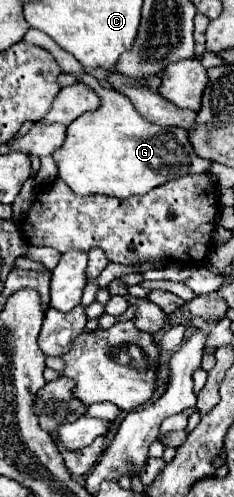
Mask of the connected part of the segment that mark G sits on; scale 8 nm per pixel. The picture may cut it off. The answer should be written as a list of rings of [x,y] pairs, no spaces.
[[[30,28],[23,41],[46,49],[58,60],[64,72],[76,74],[78,80],[92,86],[100,96],[100,108],[74,120],[66,130],[64,144],[56,154],[52,154],[58,166],[58,178],[64,180],[72,192],[78,192],[78,196],[104,194],[114,198],[128,198],[132,194],[146,194],[170,180],[188,174],[200,174],[210,168],[210,160],[202,160],[194,154],[192,144],[188,142],[188,132],[174,126],[156,126],[144,120],[126,96],[112,88],[102,88],[94,76],[82,70],[82,64],[70,52],[62,50],[44,32]]]

